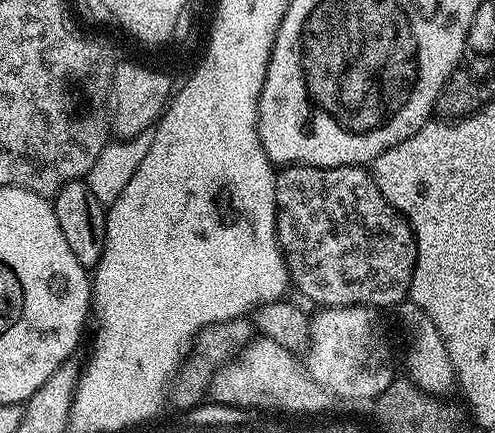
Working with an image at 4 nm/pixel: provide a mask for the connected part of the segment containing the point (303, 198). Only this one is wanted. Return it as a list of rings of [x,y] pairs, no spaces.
[[[284,165],[276,171],[276,236],[278,245],[284,254],[284,260],[288,266],[288,278],[291,286],[296,287],[309,299],[321,307],[366,307],[369,309],[381,309],[380,307],[392,307],[405,302],[409,298],[408,290],[416,264],[416,234],[412,232],[412,226],[400,212],[395,211],[382,197],[378,185],[372,179],[371,170],[367,166],[359,167],[305,167],[303,165]]]

